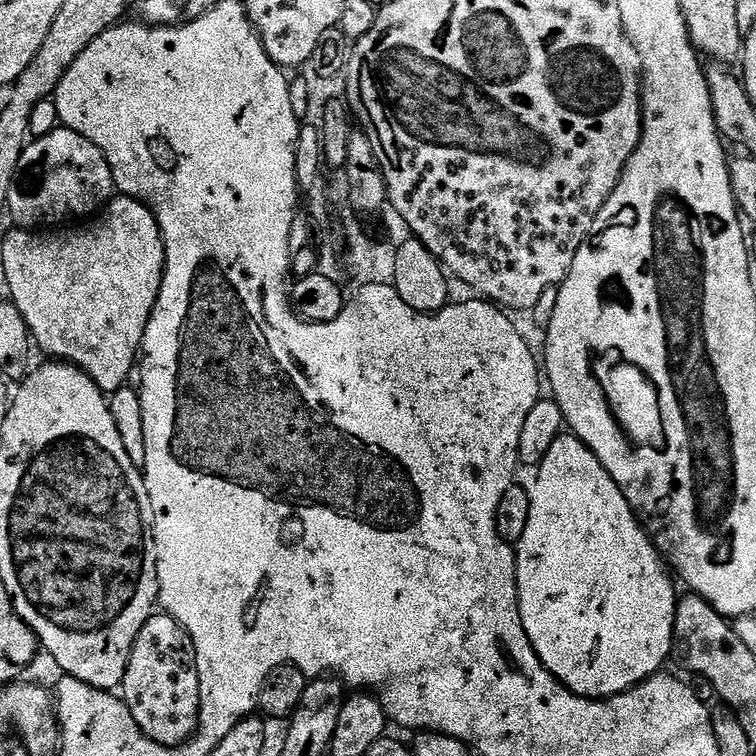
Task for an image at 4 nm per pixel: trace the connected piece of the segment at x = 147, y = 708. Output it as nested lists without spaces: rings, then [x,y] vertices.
[[[167,612],[149,616],[133,646],[131,667],[120,683],[120,695],[142,731],[167,748],[177,748],[198,729],[201,696],[196,664],[189,632]]]

